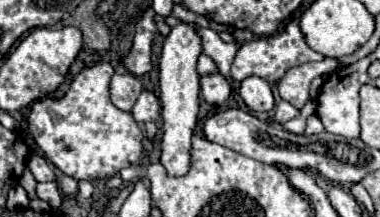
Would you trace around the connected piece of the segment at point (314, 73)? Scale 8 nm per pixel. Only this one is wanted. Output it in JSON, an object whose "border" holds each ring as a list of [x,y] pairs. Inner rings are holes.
{"border":[[[325,57],[319,63],[305,63],[299,67],[293,67],[285,73],[285,77],[277,83],[281,99],[291,103],[295,109],[303,109],[303,105],[309,101],[309,85],[315,77],[333,73],[339,67],[339,59]]]}

